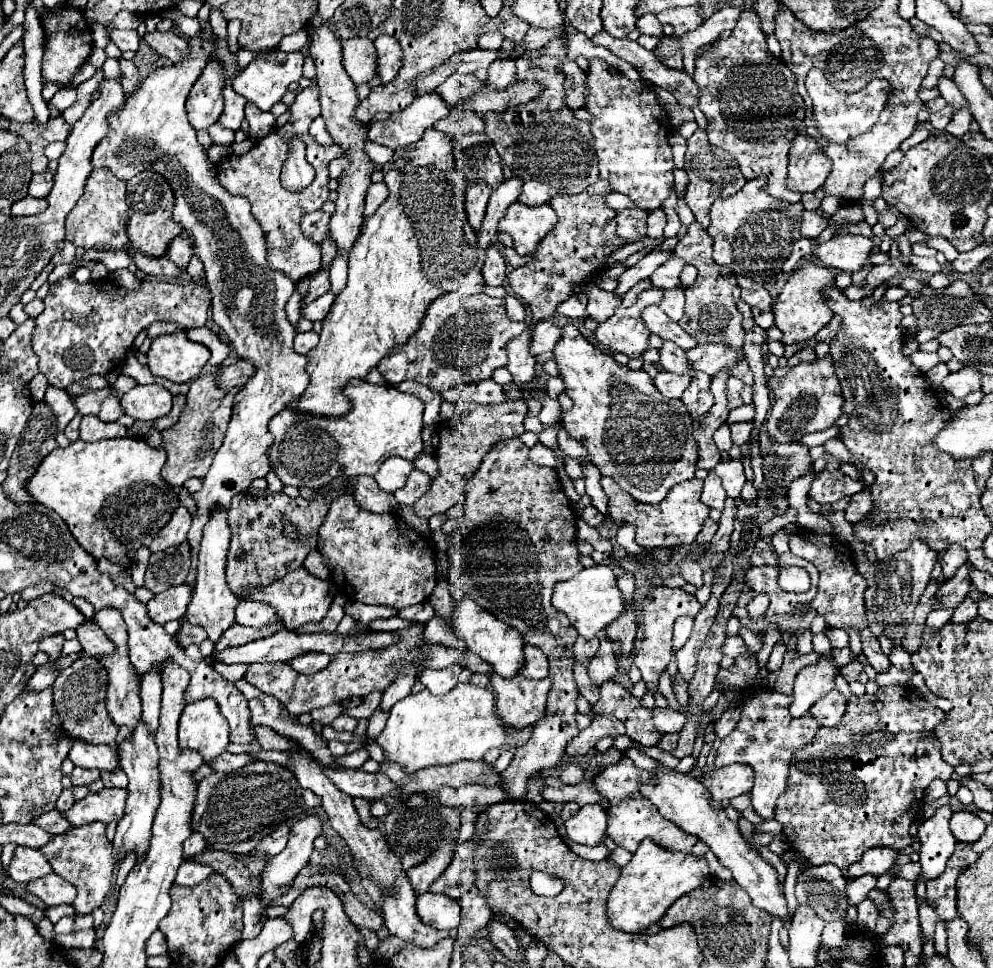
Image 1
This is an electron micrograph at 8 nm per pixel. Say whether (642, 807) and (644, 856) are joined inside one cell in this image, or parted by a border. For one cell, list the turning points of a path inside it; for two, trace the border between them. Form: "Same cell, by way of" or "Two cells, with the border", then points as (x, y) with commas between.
Two cells, with the border (633, 853), (636, 852), (638, 846), (646, 838), (652, 839), (666, 850), (686, 854), (692, 853)

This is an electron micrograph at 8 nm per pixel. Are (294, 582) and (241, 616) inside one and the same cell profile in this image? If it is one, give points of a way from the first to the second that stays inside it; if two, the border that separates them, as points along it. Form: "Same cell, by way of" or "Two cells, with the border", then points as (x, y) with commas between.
Two cells, with the border (242, 598), (246, 600), (265, 602), (266, 604), (269, 604), (273, 609), (276, 609), (278, 611), (279, 617), (281, 618), (281, 623)

